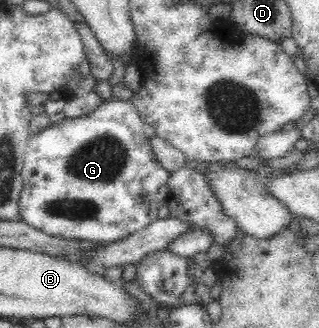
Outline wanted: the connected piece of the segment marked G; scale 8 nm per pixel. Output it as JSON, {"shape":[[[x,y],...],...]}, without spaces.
{"shape":[[[113,98],[101,103],[93,111],[81,117],[63,118],[61,123],[49,124],[43,131],[30,134],[27,151],[23,157],[24,169],[22,170],[23,187],[20,194],[20,201],[17,209],[19,210],[19,219],[27,225],[43,231],[47,235],[53,235],[58,238],[81,240],[86,242],[95,242],[100,244],[119,241],[128,238],[129,235],[147,227],[158,218],[158,211],[165,204],[167,190],[168,171],[161,167],[161,164],[155,159],[149,139],[143,133],[144,121],[141,119],[137,108],[130,100]]]}

